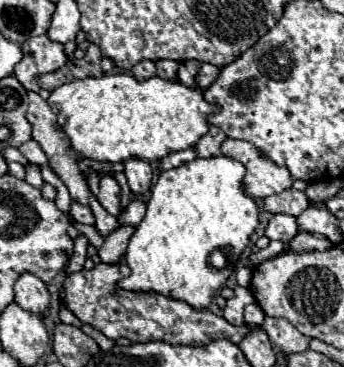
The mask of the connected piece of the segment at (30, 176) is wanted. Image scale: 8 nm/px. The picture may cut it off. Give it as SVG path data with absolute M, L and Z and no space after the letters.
M25 165L25 181L31 183L33 187L41 187L43 185L43 177L41 177L41 169L37 165Z

